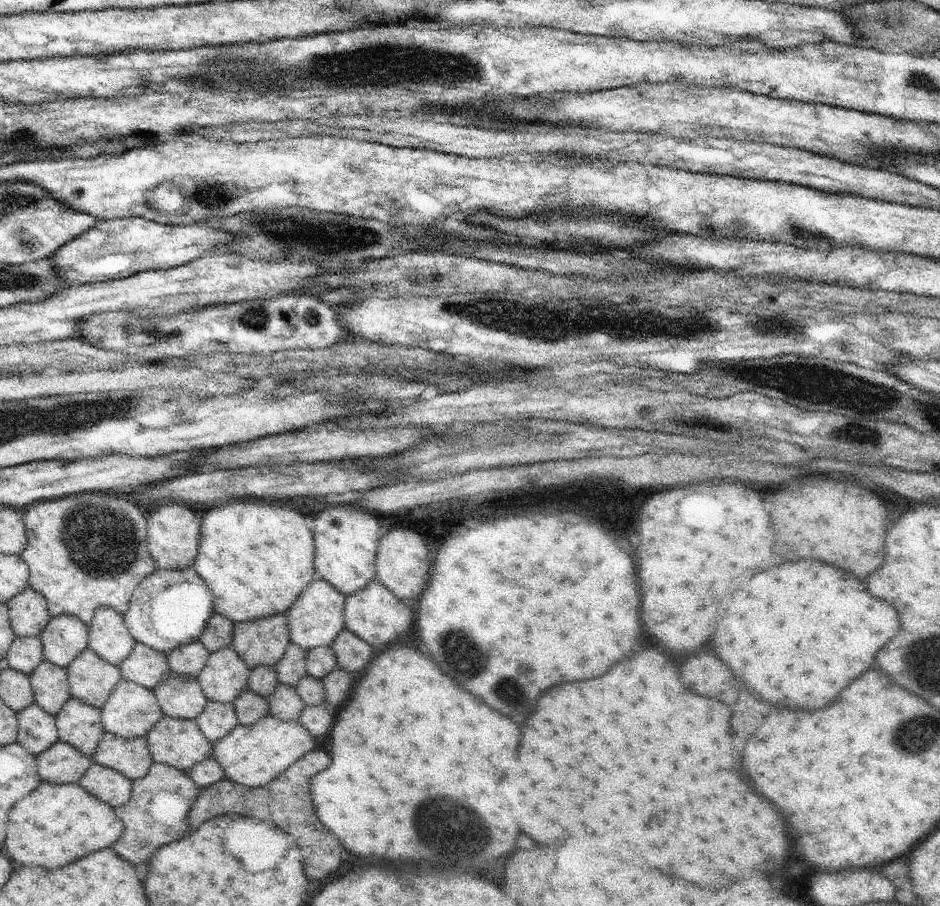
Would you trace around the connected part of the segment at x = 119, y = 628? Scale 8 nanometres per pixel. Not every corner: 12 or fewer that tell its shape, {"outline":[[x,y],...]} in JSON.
{"outline":[[96,610],[87,647],[120,666],[135,642],[120,612]]}

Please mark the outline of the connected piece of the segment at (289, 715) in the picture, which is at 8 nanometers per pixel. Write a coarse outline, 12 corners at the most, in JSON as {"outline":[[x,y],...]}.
{"outline":[[278,684],[267,700],[270,716],[298,721],[305,708],[296,688]]}

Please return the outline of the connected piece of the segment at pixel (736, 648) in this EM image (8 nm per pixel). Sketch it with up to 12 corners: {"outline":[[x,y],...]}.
{"outline":[[800,560],[736,592],[712,646],[764,702],[818,710],[900,630]]}

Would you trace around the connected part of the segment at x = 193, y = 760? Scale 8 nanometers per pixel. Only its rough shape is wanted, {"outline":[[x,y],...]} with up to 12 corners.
{"outline":[[163,715],[146,738],[152,760],[190,770],[213,745],[195,719]]}

